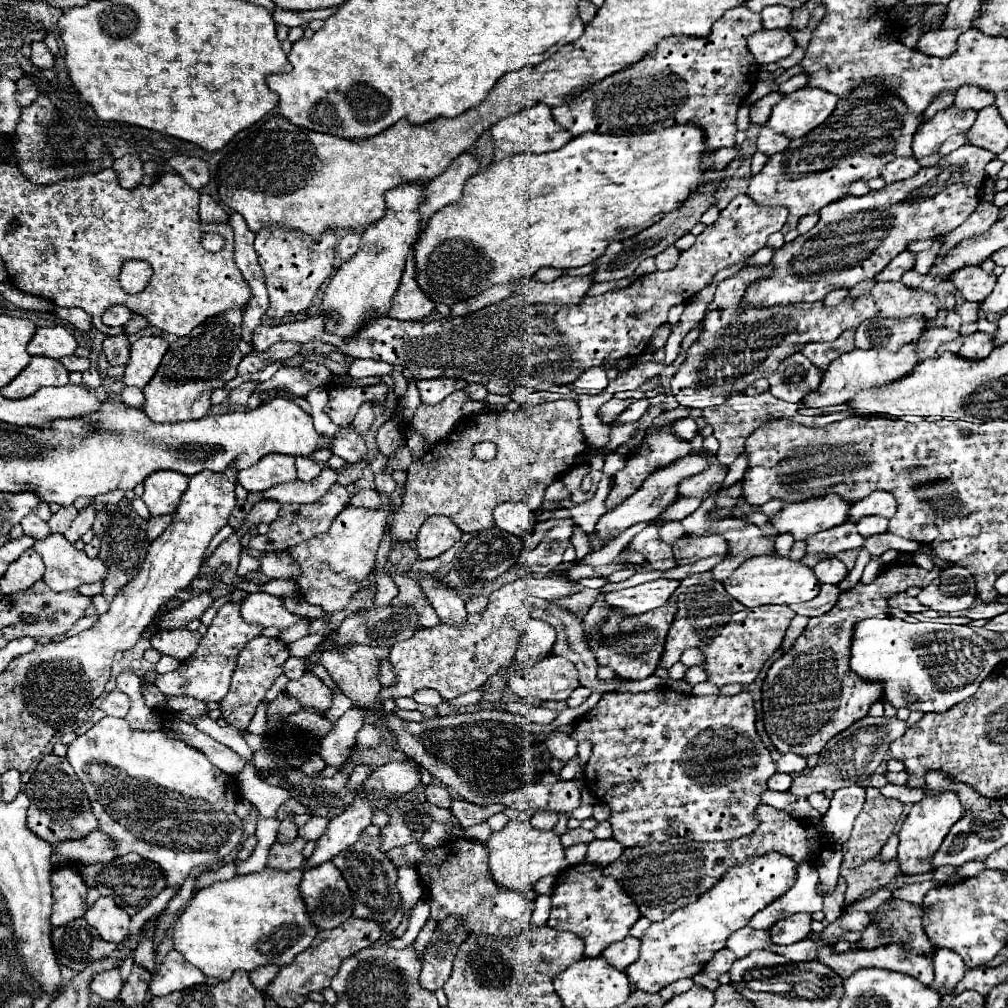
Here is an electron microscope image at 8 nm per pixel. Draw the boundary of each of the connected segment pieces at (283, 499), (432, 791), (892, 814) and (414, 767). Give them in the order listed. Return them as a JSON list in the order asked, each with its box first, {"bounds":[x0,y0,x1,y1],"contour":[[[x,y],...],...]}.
[{"bounds":[263,469,337,505],"contour":[[[323,469],[319,477],[315,477],[313,481],[293,481],[293,483],[281,483],[275,485],[267,491],[263,491],[263,499],[267,501],[277,501],[281,505],[285,503],[299,503],[299,505],[307,505],[317,501],[319,497],[323,497],[323,493],[327,493],[331,483],[337,483],[337,471],[333,469]]]},{"bounds":[425,787,453,809],"contour":[[[427,787],[425,795],[427,795],[427,801],[431,801],[433,805],[439,805],[443,809],[451,809],[453,797],[445,787]]]},{"bounds":[843,787,903,869],"contour":[[[867,787],[867,799],[865,799],[865,805],[861,809],[861,813],[857,815],[855,819],[855,827],[853,827],[853,833],[851,833],[851,839],[843,845],[843,853],[845,853],[845,859],[843,859],[843,869],[857,869],[861,867],[865,861],[869,859],[875,859],[883,845],[887,843],[889,835],[893,833],[895,829],[895,823],[897,819],[901,817],[903,813],[903,803],[897,801],[897,799],[887,799],[879,793],[879,789],[873,789],[873,787]]]},{"bounds":[363,759,421,797],"contour":[[[405,759],[403,763],[391,761],[389,765],[373,771],[373,775],[363,783],[363,791],[367,797],[373,791],[383,791],[387,797],[395,797],[395,793],[409,793],[421,781],[419,769],[421,765],[413,759]]]}]

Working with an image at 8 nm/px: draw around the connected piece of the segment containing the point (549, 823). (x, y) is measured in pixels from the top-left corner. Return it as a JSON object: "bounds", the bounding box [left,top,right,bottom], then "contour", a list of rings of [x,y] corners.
{"bounds":[531,813,559,831],"contour":[[[539,813],[539,815],[533,817],[531,827],[537,829],[537,831],[551,831],[551,829],[555,829],[557,819],[559,819],[559,817],[557,817],[555,813]]]}

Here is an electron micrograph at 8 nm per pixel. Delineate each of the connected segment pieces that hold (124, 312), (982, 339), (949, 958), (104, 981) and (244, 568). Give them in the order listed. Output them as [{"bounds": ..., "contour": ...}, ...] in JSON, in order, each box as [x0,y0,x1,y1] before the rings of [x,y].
[{"bounds":[103,305,131,327],"contour":[[[123,305],[109,307],[109,309],[103,313],[103,323],[109,325],[109,327],[125,325],[129,319],[131,319],[131,311],[129,311],[127,307],[123,307]]]},{"bounds":[959,333,993,361],"contour":[[[975,333],[975,335],[969,335],[959,351],[959,357],[963,359],[969,359],[969,361],[979,361],[979,359],[985,359],[989,353],[991,353],[993,345],[991,345],[991,335],[987,333]]]},{"bounds":[931,949,967,995],"contour":[[[949,949],[935,951],[933,969],[935,969],[935,979],[931,983],[931,989],[935,989],[939,995],[951,995],[955,985],[963,979],[967,971],[963,959],[957,953],[951,953]]]},{"bounds":[91,969,123,1001],"contour":[[[117,969],[101,973],[99,977],[95,977],[95,981],[91,985],[91,991],[95,995],[99,995],[101,999],[107,999],[107,1001],[117,999],[121,989],[123,989],[123,979],[121,979],[121,973]]]},{"bounds":[237,551,259,575],"contour":[[[243,551],[243,553],[241,553],[241,563],[239,563],[239,567],[237,567],[237,573],[239,573],[239,575],[247,575],[247,573],[251,573],[251,571],[259,571],[259,559]]]}]

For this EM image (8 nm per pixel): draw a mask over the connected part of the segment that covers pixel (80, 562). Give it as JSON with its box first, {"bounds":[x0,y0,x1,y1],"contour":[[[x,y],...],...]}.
{"bounds":[33,533,107,591],"contour":[[[55,533],[43,541],[35,541],[33,549],[45,563],[43,581],[53,591],[69,591],[83,583],[97,583],[103,581],[107,573],[107,567],[99,557],[89,559],[85,551],[75,551],[69,541]]]}

